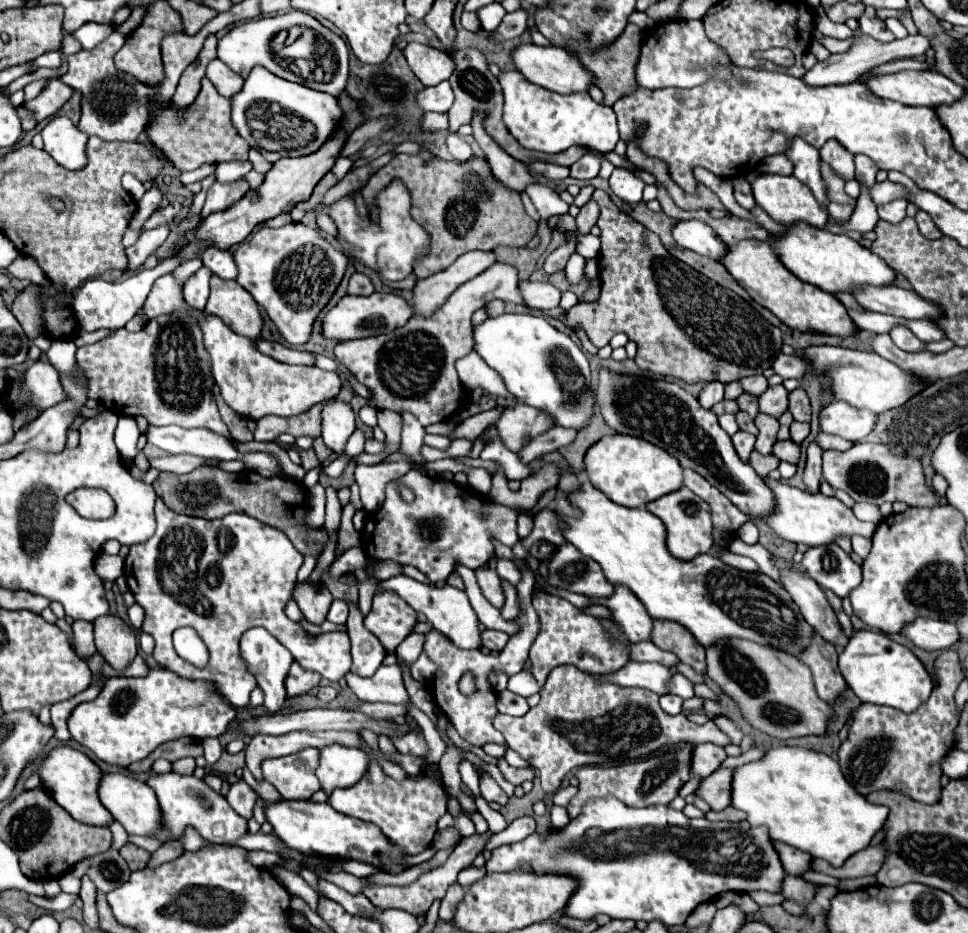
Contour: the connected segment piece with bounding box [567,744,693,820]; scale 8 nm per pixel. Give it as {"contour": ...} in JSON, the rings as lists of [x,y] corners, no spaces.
{"contour":[[[683,744],[679,748],[663,750],[661,754],[651,756],[647,760],[637,760],[621,766],[583,766],[575,772],[579,780],[579,792],[567,804],[567,814],[571,820],[577,818],[581,812],[581,804],[585,804],[587,798],[605,796],[605,794],[613,794],[623,804],[633,808],[669,804],[691,776],[691,756],[693,756],[693,744]]]}

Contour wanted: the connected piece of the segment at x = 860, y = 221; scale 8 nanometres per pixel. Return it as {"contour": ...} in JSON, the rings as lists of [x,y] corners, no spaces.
{"contour":[[[860,184],[860,186],[858,206],[853,214],[853,220],[849,220],[849,224],[841,224],[841,228],[857,230],[857,232],[871,232],[877,226],[879,216],[877,216],[877,208],[869,196],[870,188],[864,184]]]}

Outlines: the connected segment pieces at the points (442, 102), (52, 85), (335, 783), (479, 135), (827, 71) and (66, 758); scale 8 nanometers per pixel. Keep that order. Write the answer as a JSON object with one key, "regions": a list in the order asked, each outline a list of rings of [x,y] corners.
{"regions":[[[[447,82],[425,88],[421,96],[417,96],[417,104],[421,104],[425,112],[447,112],[453,104],[453,90]]],[[[53,78],[49,80],[47,88],[35,100],[25,102],[23,106],[35,114],[35,120],[39,124],[47,118],[53,118],[61,110],[61,106],[71,98],[71,94],[73,90],[69,86],[65,86],[59,78]]],[[[329,744],[319,750],[319,766],[315,776],[321,782],[321,788],[331,794],[335,788],[347,788],[357,784],[367,772],[369,758],[359,748],[347,748],[341,744]]],[[[477,112],[473,118],[473,138],[477,140],[477,144],[481,146],[481,150],[485,152],[485,158],[491,164],[493,174],[511,190],[515,192],[525,192],[525,188],[529,184],[535,184],[537,180],[529,174],[527,166],[521,164],[519,160],[511,158],[507,152],[501,152],[501,148],[497,148],[497,144],[493,144],[493,138],[485,132],[483,128],[483,112]]],[[[855,34],[853,36],[853,44],[847,52],[843,54],[831,54],[829,60],[825,62],[817,62],[805,76],[805,84],[809,86],[831,86],[831,84],[849,84],[849,82],[855,82],[857,76],[873,70],[875,66],[881,66],[885,62],[891,62],[891,60],[899,60],[899,58],[917,58],[921,56],[927,48],[929,48],[929,40],[921,38],[919,34],[917,36],[907,36],[903,40],[893,40],[893,42],[879,42],[879,40],[873,40],[871,36],[865,36],[865,34]]],[[[57,746],[41,760],[37,774],[43,782],[43,788],[75,820],[79,820],[83,824],[91,824],[91,826],[109,826],[113,822],[109,812],[105,812],[105,808],[101,808],[101,804],[97,800],[97,776],[101,774],[101,770],[83,752],[73,750],[69,746]]]]}

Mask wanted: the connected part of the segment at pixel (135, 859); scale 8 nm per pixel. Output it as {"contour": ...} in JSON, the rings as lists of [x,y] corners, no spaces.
{"contour":[[[127,842],[127,844],[121,848],[121,856],[125,856],[125,860],[129,860],[129,868],[135,872],[135,870],[147,868],[147,862],[149,862],[149,858],[151,858],[151,852],[145,852],[145,850],[137,848],[135,844]]]}

